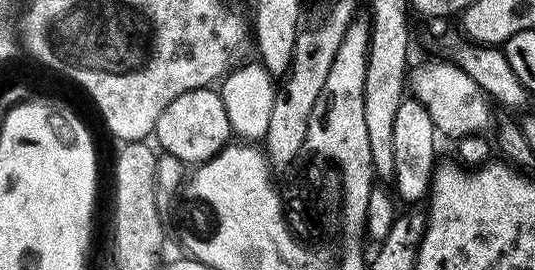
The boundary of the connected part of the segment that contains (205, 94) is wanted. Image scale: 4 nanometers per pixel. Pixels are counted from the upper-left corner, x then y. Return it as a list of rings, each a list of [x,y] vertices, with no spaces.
[[[216,88],[196,89],[179,95],[179,99],[167,103],[163,107],[163,115],[159,115],[159,123],[155,130],[156,144],[175,159],[179,159],[186,166],[196,167],[202,165],[231,141],[226,108],[223,99]]]

